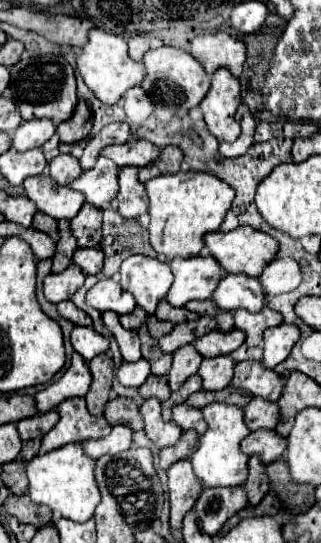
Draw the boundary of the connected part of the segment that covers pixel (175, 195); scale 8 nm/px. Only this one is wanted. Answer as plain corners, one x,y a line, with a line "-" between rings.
177,172
177,174
157,176
151,178
145,184
145,188
151,202
149,204
151,246
167,262
173,260
175,256
181,258
199,256
205,246
203,236
207,232
219,230
235,198
235,190
229,184
207,172

